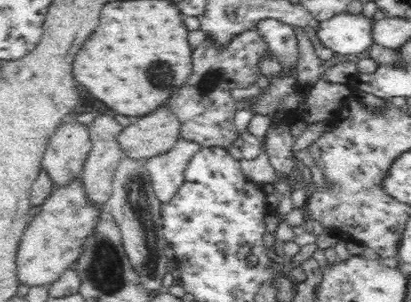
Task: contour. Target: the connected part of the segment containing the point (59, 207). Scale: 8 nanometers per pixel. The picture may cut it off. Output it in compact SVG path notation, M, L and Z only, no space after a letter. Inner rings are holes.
M74 179L68 185L54 185L50 197L40 207L40 213L28 224L16 256L18 285L49 285L76 263L84 240L91 236L100 215L105 212L104 207L91 203L82 182Z

